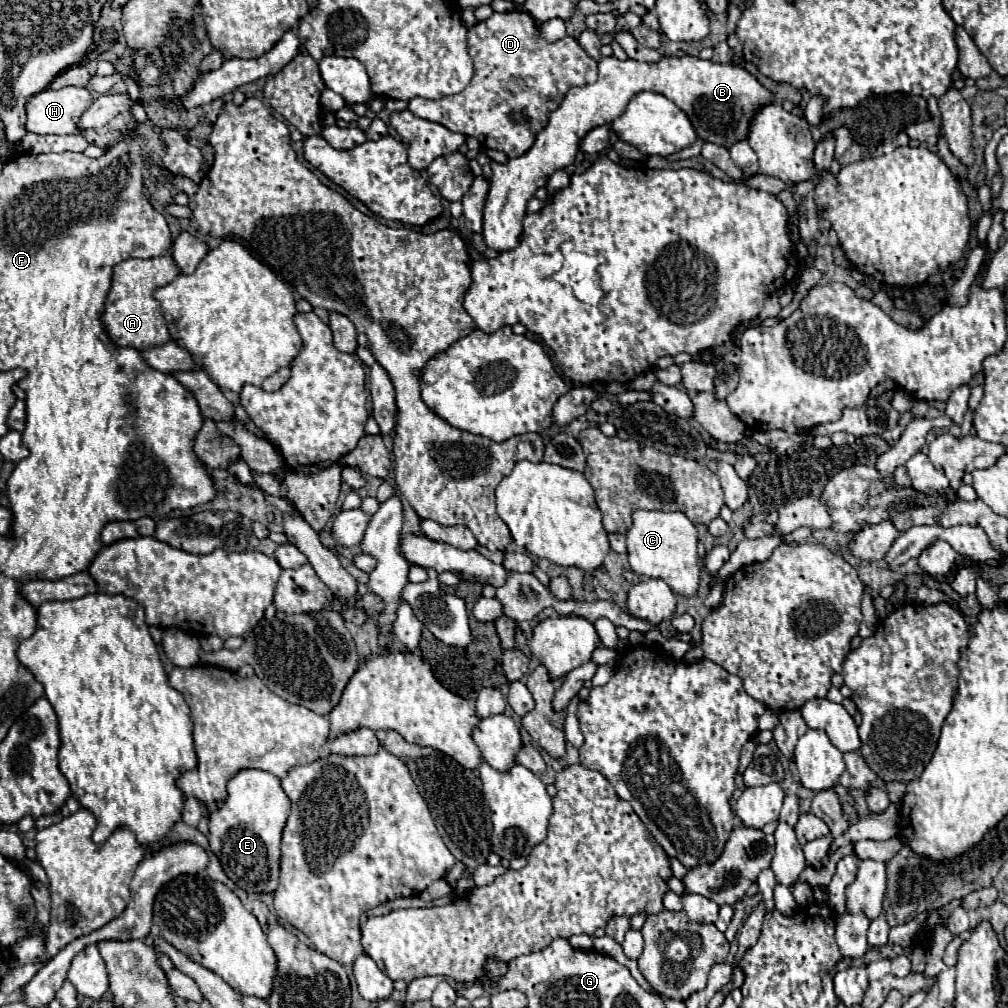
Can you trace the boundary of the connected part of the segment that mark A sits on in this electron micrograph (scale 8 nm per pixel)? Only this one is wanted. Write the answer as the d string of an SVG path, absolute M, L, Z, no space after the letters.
M169 254L159 258L149 258L149 260L129 258L113 268L113 284L105 302L103 324L109 338L117 346L149 350L153 346L161 346L173 340L173 334L167 328L167 320L163 316L161 304L153 298L153 292L159 286L173 282L177 276L179 276L179 268Z

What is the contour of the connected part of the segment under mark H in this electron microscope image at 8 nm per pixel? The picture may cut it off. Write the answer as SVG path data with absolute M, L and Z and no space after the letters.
M47 88L27 100L25 128L35 134L77 134L77 120L89 108L91 100L87 88Z

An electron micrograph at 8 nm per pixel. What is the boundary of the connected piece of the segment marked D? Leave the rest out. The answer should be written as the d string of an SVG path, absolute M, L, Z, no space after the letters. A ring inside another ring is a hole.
M511 10L503 14L493 14L491 18L477 22L469 34L467 34L467 50L475 64L475 76L471 78L471 84L453 96L445 96L439 100L427 100L427 98L413 98L409 100L409 112L413 112L417 118L437 122L453 132L473 136L481 142L483 148L495 148L505 152L509 158L525 154L533 142L535 134L543 128L547 122L547 114L553 112L569 88L573 86L585 86L593 84L597 80L597 62L587 56L587 52L579 46L579 42L571 36L565 36L557 42L547 42L541 36L539 24L521 10ZM513 80L521 80L525 84L523 92L515 92L511 88Z

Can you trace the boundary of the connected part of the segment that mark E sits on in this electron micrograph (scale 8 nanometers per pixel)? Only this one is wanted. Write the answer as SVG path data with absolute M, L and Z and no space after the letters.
M239 770L227 782L227 800L209 816L209 844L227 876L245 892L271 894L279 884L279 844L291 802L279 778L265 770Z

